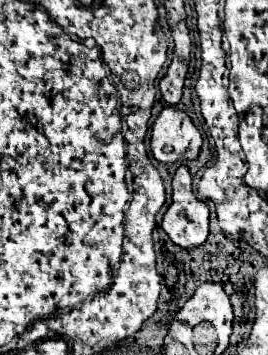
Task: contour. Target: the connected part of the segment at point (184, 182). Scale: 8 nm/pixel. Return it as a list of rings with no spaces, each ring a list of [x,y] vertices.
[[[179,166],[173,176],[173,202],[163,216],[161,228],[181,248],[193,248],[207,240],[209,206],[193,194],[187,166]]]

